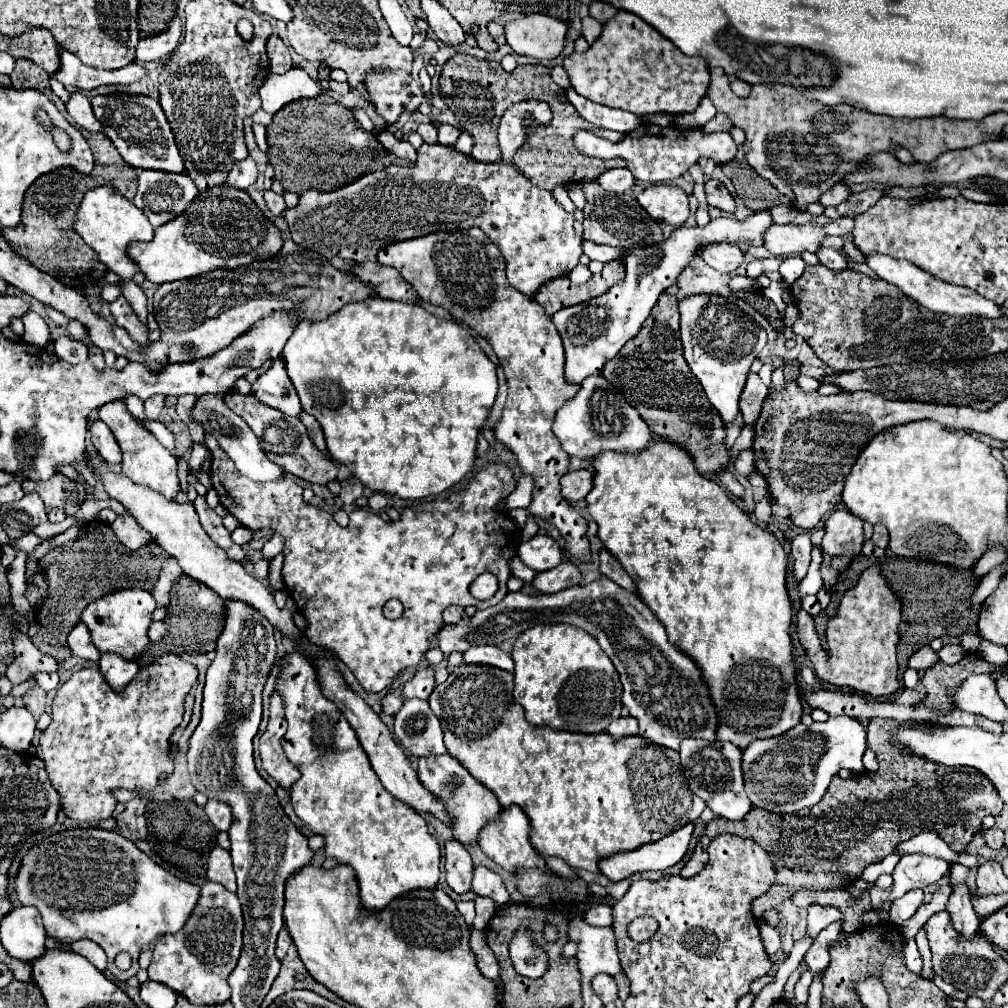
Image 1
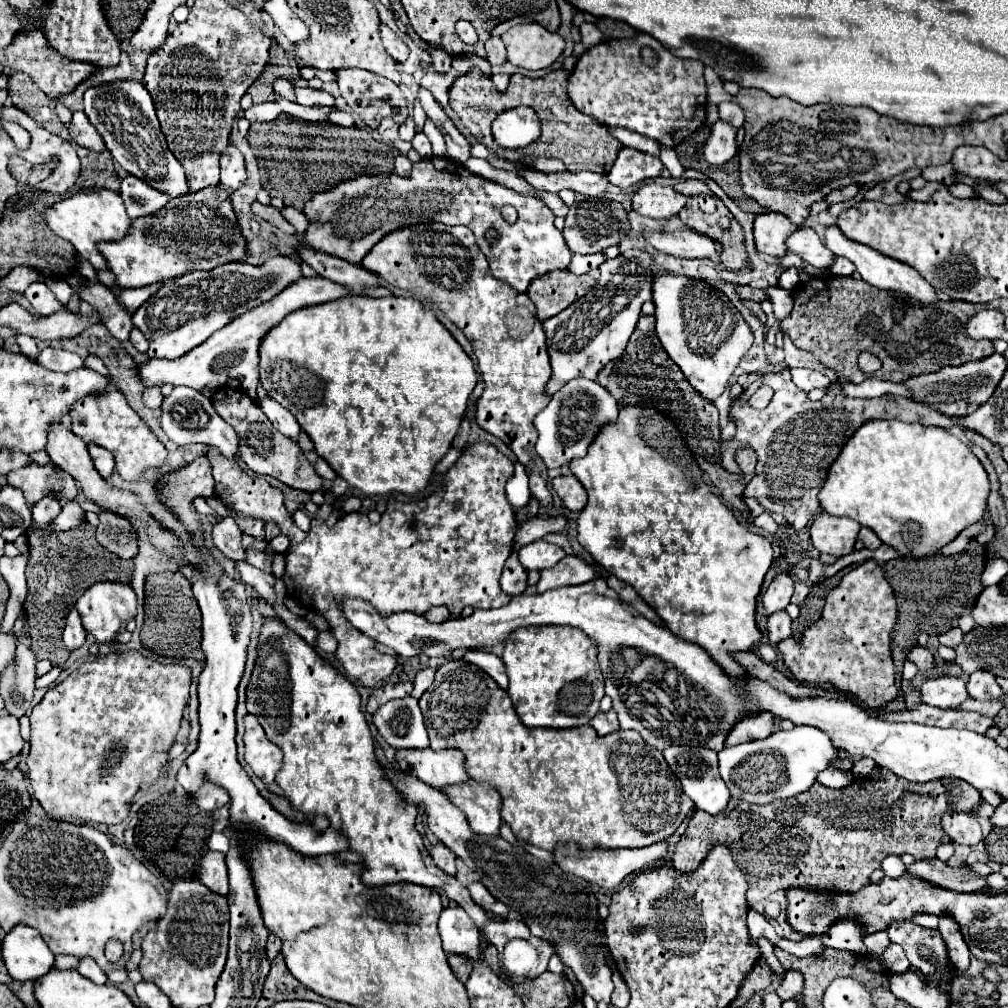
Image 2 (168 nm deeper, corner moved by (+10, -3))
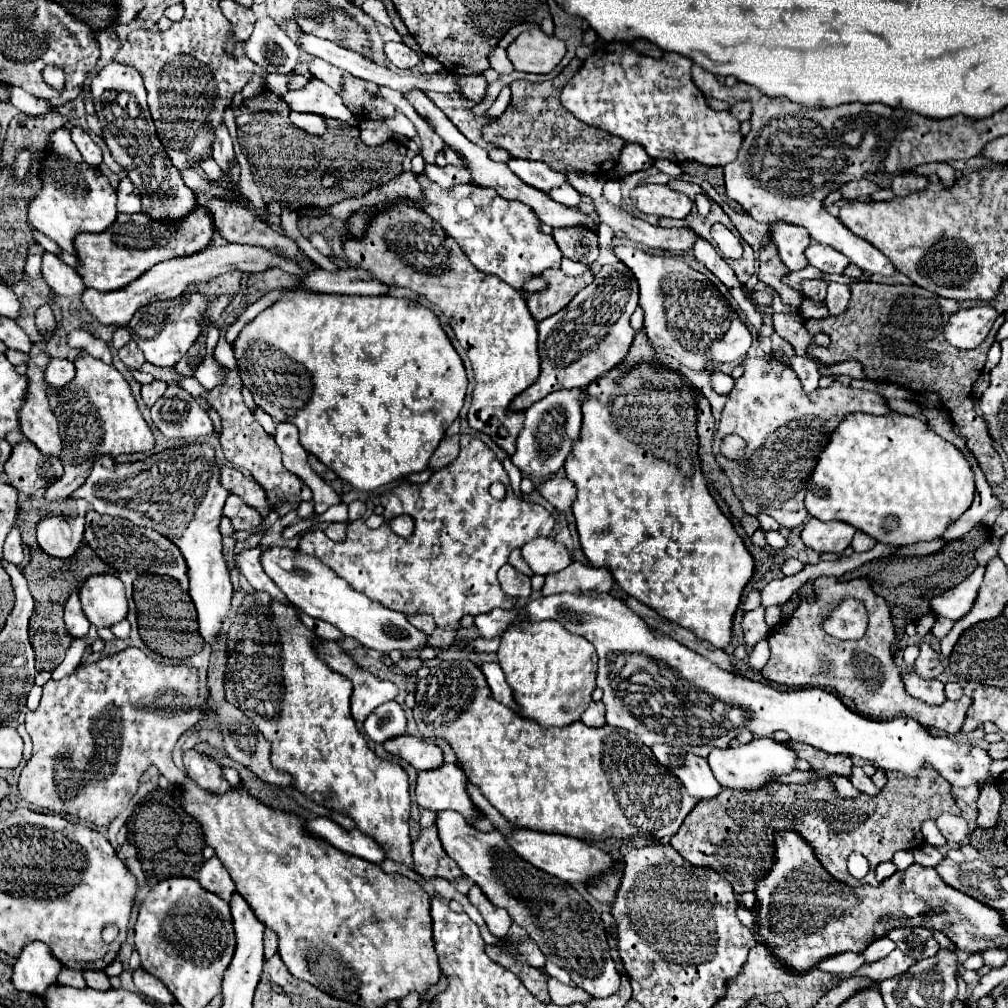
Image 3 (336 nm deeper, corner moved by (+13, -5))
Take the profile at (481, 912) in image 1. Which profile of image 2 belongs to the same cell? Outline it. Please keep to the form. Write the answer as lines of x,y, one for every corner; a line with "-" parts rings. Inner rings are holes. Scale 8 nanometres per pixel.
436,843
430,849
430,855
446,875
454,875
456,873
456,855
452,855
452,851
448,847
444,847
442,843

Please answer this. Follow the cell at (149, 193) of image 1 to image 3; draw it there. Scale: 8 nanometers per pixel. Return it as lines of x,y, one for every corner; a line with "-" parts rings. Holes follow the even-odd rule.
129,177
119,181
119,187
117,187
117,209
119,209
119,213
129,213
129,215
141,211
141,193
129,181

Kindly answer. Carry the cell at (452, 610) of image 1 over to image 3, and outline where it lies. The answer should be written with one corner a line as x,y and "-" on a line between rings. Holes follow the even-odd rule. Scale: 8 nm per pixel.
417,613
417,615
409,615
407,619
409,619
409,621
417,627
417,629
421,629
421,631
425,631
425,633
433,633
433,631
437,629
433,615
423,615
423,613

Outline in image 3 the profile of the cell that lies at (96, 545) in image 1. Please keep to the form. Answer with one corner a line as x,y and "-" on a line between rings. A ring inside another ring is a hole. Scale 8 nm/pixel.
21,509
19,515
19,529
21,529
21,537
23,541
29,545
31,549
31,559
29,563
23,567
23,575
29,583
29,591
35,599
35,613
31,617
29,623
29,635
31,635
31,645
35,649
35,659
37,659
37,669
39,671
53,671
65,657
69,645
71,645
71,637
65,633
65,623
63,623
63,605
67,603
69,595
73,591
77,591
87,577
97,575
97,573
115,573
111,565
107,565
105,561
101,561
93,549
89,549
89,545
79,547
75,557
67,557
67,559
59,559
59,557
49,557
39,545
37,545
37,523
45,517
51,517
53,513
43,513
43,511
35,511
35,509

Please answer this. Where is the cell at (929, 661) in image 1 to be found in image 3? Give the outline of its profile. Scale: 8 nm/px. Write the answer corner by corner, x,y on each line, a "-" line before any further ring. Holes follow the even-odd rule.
921,645
919,647
919,657
913,665
915,673
921,675
923,679
935,679
941,675
943,671
943,663
941,663
941,655
931,647
931,645

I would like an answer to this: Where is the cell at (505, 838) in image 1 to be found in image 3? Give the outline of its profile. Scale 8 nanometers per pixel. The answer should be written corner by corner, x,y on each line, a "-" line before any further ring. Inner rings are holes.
445,763
441,769
419,773
415,797
423,809
433,813
453,809
471,821
483,817
469,797
465,773
455,763

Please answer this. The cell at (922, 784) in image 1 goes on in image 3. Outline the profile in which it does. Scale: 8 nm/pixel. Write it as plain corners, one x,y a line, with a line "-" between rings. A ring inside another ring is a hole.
805,743
791,745
797,749
797,753
801,753
801,759
811,763
811,767
817,765
813,769
821,773
817,783
769,785
757,793
737,793
725,789
713,801
699,801
671,839
673,849
685,861
725,875
737,895
755,891
755,883
771,871
775,833
779,831
799,833
813,847
815,857
821,861
827,873
841,883
857,887
861,883
877,885
873,869
883,861
891,861
895,851
913,851
923,845
921,825
927,819
935,819
941,813
959,813
959,807
951,795
951,785
941,781
941,777
933,777
933,773
901,777
899,772
888,772
887,784
877,793
877,797
861,793
855,799
841,799
827,781
827,775
849,775
851,757
829,755
-
853,851
861,851
871,865
871,873
867,873
865,879
853,879
847,871
847,857

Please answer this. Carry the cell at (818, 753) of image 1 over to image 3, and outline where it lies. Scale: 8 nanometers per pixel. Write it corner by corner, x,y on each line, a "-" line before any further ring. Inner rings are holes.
753,739
747,745
739,745
739,747
727,747
727,749
713,749
709,753
709,767
713,771
713,775
717,777
717,781
727,787
727,789
737,789
737,791
759,791
765,785
773,783
775,777
779,775
789,775
795,771
795,765
799,763
799,757
795,753
793,747
789,747
787,743
779,743
775,739

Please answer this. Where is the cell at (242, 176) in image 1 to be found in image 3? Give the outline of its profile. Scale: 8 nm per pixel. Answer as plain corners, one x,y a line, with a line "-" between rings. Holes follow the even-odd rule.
221,125
221,129
217,129
217,137
213,141
213,155
211,157
217,161
217,165
223,171
229,171
233,167
235,151
233,151
233,143
231,143
231,137
229,137
229,131
225,125

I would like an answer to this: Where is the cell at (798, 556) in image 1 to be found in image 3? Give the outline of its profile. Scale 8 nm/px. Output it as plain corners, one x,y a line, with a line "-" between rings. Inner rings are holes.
757,607
749,613
745,613
743,617
743,635
745,635
745,643
749,649
755,647
755,643
769,631
767,623
765,623
765,607

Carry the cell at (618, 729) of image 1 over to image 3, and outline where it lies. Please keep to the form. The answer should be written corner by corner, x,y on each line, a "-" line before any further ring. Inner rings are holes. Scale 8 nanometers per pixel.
599,701
599,703
591,703
589,709
583,713
581,721
583,721
587,727
595,727
595,729
607,725
607,721
605,721
605,705
603,705
601,701

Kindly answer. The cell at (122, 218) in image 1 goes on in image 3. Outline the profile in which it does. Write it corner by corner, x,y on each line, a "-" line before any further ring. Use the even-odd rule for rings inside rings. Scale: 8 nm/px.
67,127
57,129
49,141
53,151
43,161
43,189
29,203
29,223
37,231
51,237
63,251
75,255
77,251
73,241
79,233
103,233
113,225
117,219
117,197
107,177
97,177
83,161

